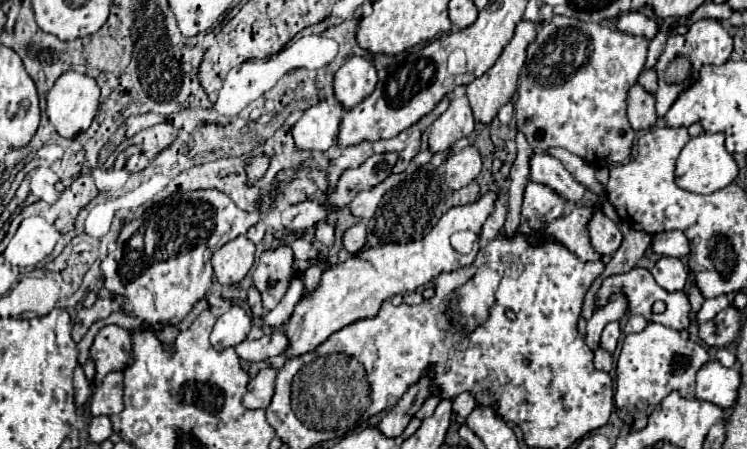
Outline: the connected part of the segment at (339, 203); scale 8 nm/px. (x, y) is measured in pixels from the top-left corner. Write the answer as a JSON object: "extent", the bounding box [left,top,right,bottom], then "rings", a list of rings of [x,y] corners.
{"extent":[328,153,398,207],"rings":[[[394,153],[374,155],[366,163],[362,163],[360,167],[346,169],[346,173],[342,173],[342,177],[336,185],[336,191],[328,193],[330,205],[332,207],[346,207],[358,191],[370,189],[370,185],[378,185],[378,181],[384,181],[390,175],[390,169],[396,159],[398,157],[394,157]]]}

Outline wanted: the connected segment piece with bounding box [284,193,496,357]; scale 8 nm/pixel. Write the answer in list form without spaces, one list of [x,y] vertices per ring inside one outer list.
[[[488,193],[480,197],[480,201],[472,205],[452,207],[448,213],[442,215],[438,225],[420,241],[410,241],[404,245],[398,243],[386,243],[378,247],[364,247],[354,257],[332,263],[328,269],[322,271],[320,283],[314,291],[306,293],[294,307],[294,313],[290,315],[286,323],[286,337],[290,341],[290,353],[292,357],[314,351],[318,345],[322,345],[332,333],[340,331],[346,325],[352,325],[360,319],[372,319],[378,315],[380,305],[402,293],[416,291],[418,287],[430,283],[436,279],[442,271],[454,271],[458,267],[470,265],[478,253],[478,245],[474,245],[474,251],[468,255],[458,255],[450,245],[450,235],[456,231],[474,231],[480,233],[486,217],[494,209],[494,193]]]

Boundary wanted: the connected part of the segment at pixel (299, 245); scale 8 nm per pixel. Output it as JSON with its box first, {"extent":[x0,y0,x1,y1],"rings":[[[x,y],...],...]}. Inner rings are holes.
{"extent":[292,239,316,261],"rings":[[[296,239],[296,241],[292,243],[292,251],[294,251],[294,257],[296,257],[298,261],[308,261],[310,257],[316,255],[316,249],[314,249],[312,243],[306,241],[306,239]]]}

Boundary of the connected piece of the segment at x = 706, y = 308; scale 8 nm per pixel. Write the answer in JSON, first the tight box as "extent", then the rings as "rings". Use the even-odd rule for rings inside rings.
{"extent":[696,295,728,323],"rings":[[[726,295],[716,297],[716,299],[706,299],[704,305],[702,305],[702,309],[698,311],[696,319],[698,319],[698,323],[706,323],[706,321],[714,319],[714,317],[716,317],[722,309],[726,309],[726,307],[728,307],[728,297],[726,297]]]}

